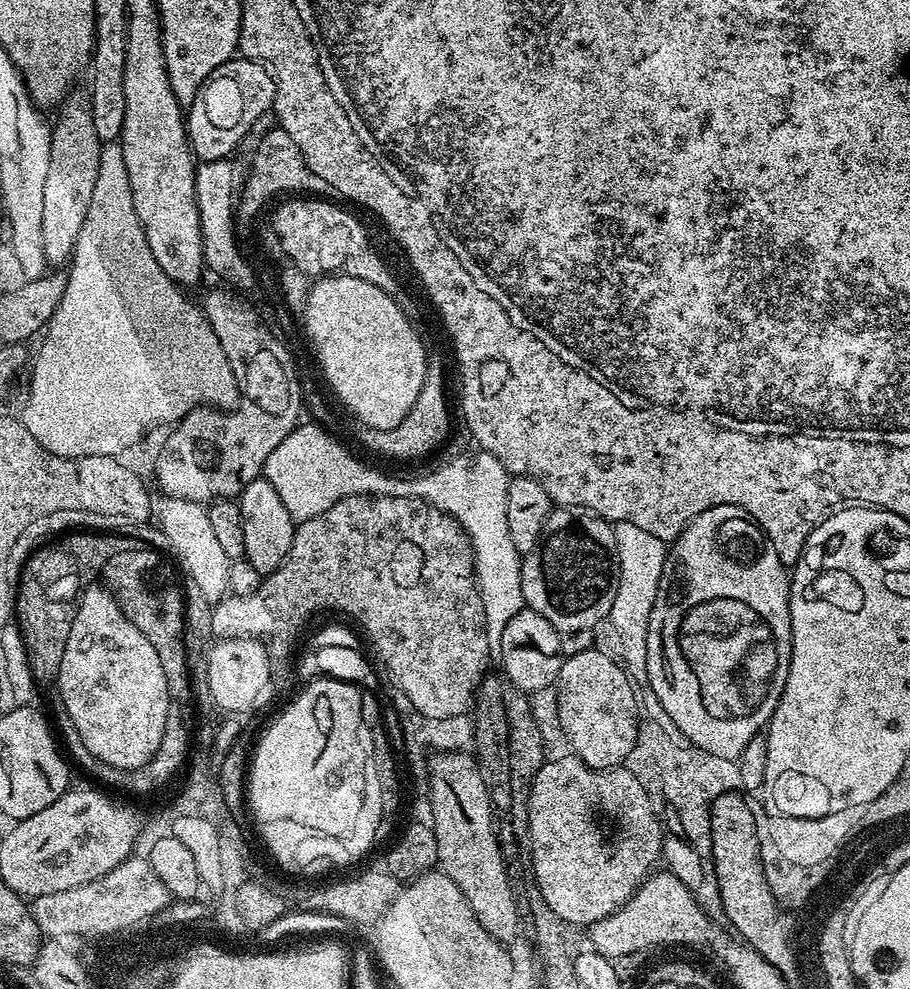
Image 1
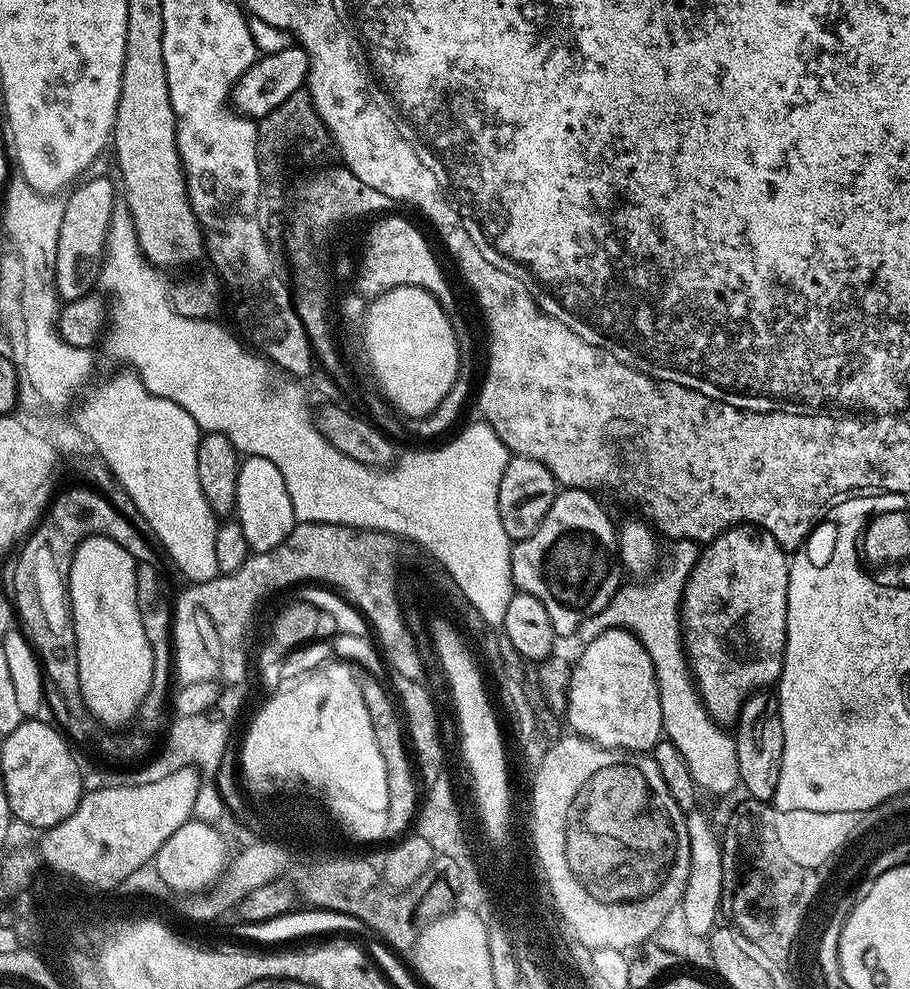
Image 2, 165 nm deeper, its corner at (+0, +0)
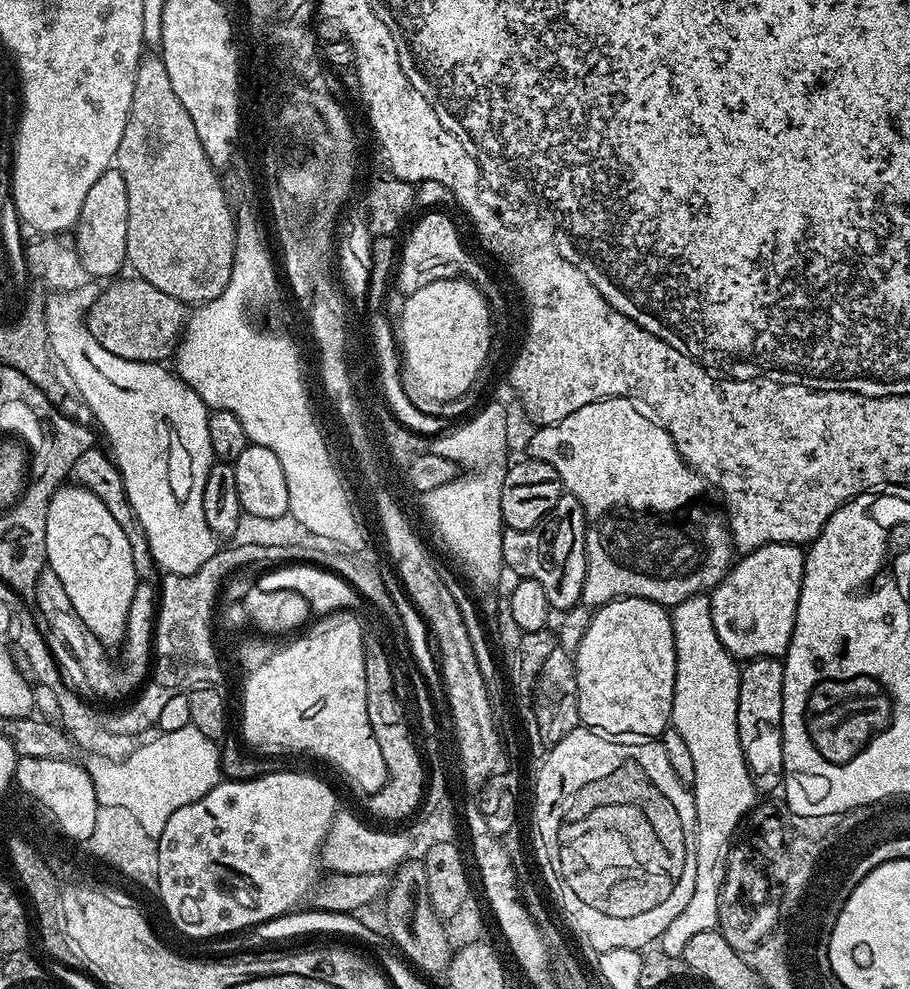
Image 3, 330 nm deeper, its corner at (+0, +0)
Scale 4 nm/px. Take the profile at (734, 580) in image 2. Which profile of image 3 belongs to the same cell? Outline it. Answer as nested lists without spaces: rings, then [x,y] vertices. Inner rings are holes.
[[[767,544],[743,553],[728,569],[722,583],[711,589],[710,614],[714,618],[718,642],[722,642],[722,646],[726,646],[728,653],[736,657],[737,661],[756,660],[759,656],[780,658],[787,652],[798,610],[805,555],[805,549],[799,544]]]

